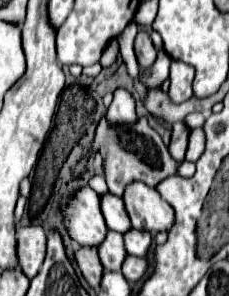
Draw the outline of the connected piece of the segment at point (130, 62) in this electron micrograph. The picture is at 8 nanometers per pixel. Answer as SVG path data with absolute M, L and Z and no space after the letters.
M131 22L125 31L117 37L119 39L119 47L121 47L121 57L127 65L127 71L133 79L139 79L139 69L137 69L137 59L135 59L134 40L138 32L138 25Z

